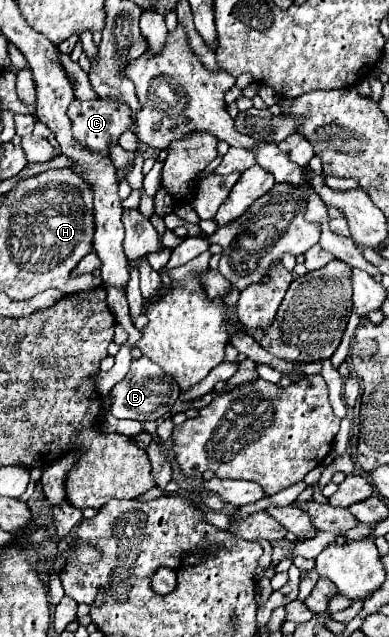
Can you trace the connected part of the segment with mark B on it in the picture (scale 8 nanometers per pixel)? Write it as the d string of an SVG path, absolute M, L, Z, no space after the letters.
M143 356L131 362L127 376L111 390L111 396L113 396L113 404L109 412L115 418L157 420L157 418L163 418L167 412L171 412L175 400L179 398L179 386L169 374L165 374L165 370L161 370L155 362Z

